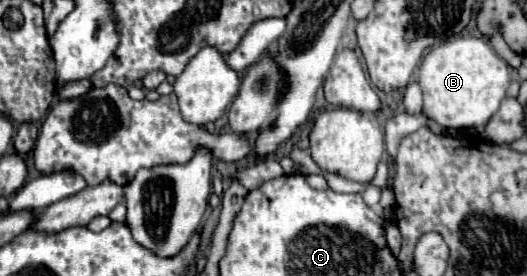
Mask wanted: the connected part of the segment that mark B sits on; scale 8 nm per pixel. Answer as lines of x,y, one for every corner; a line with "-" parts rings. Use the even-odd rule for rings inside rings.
452,36
444,44
438,44
430,48
430,52
420,62
420,76
418,84
424,92
424,114
438,122
444,128
484,128
490,120
490,116
498,110
502,98
506,96
508,84
510,84
510,72
506,60
502,60
492,44
484,38
474,36

